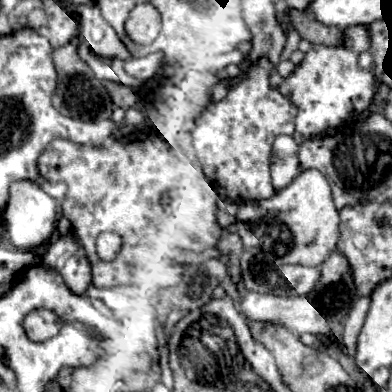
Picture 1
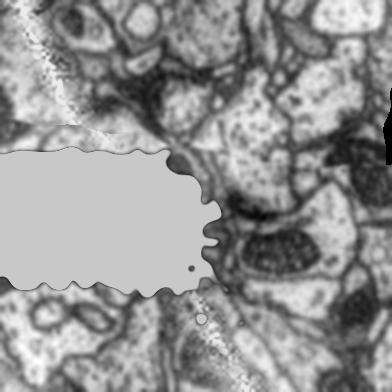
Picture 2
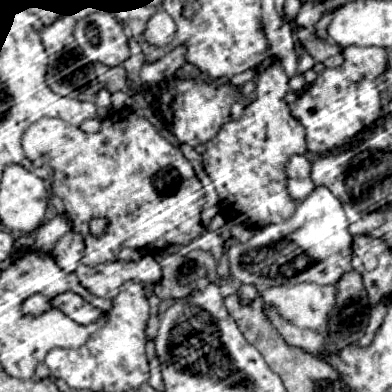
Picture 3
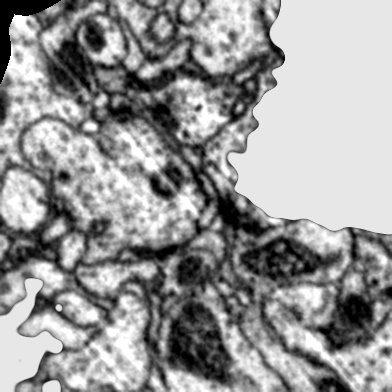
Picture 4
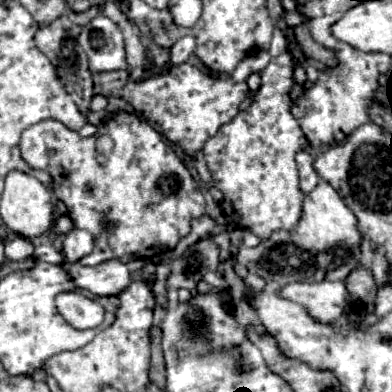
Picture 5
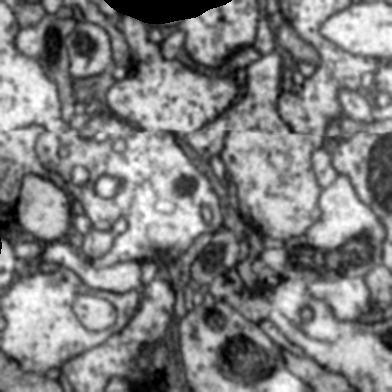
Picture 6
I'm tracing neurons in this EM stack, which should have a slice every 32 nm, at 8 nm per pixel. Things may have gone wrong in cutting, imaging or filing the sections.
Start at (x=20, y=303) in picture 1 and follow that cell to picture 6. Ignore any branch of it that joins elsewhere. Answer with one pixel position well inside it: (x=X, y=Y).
(x=42, y=333)

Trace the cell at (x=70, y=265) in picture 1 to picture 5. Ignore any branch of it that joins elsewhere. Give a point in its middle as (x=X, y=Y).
(x=78, y=243)

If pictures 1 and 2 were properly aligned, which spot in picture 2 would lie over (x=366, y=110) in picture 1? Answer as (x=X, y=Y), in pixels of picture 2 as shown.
(x=360, y=121)

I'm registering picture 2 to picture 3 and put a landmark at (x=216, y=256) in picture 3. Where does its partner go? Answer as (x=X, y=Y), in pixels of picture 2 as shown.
(x=224, y=249)

